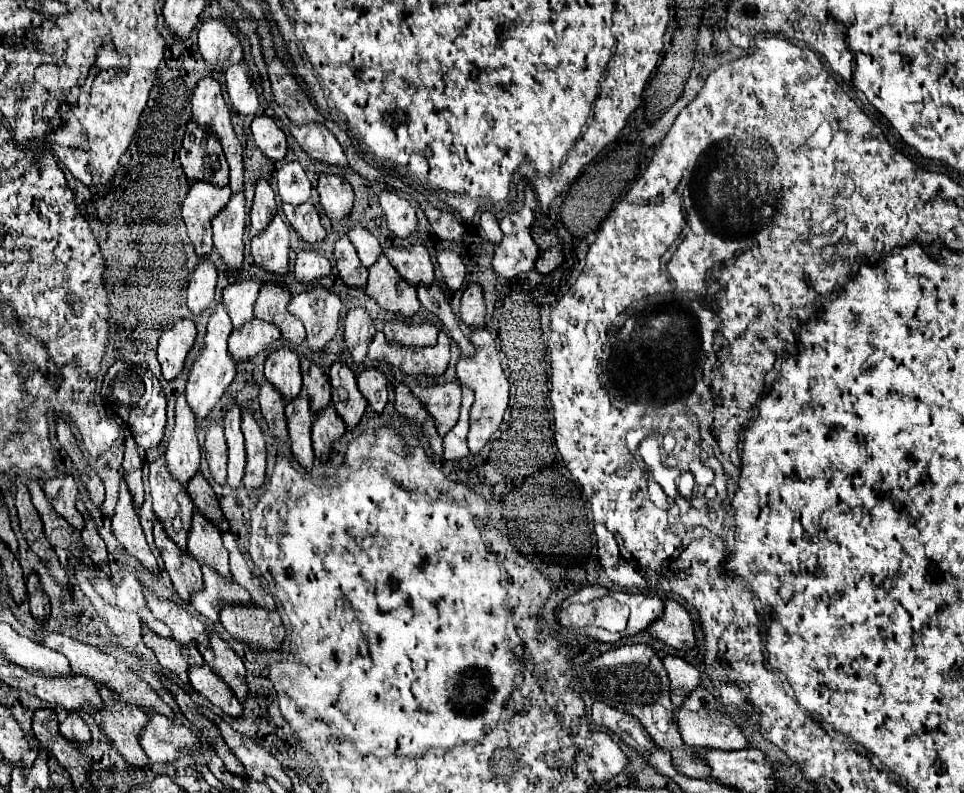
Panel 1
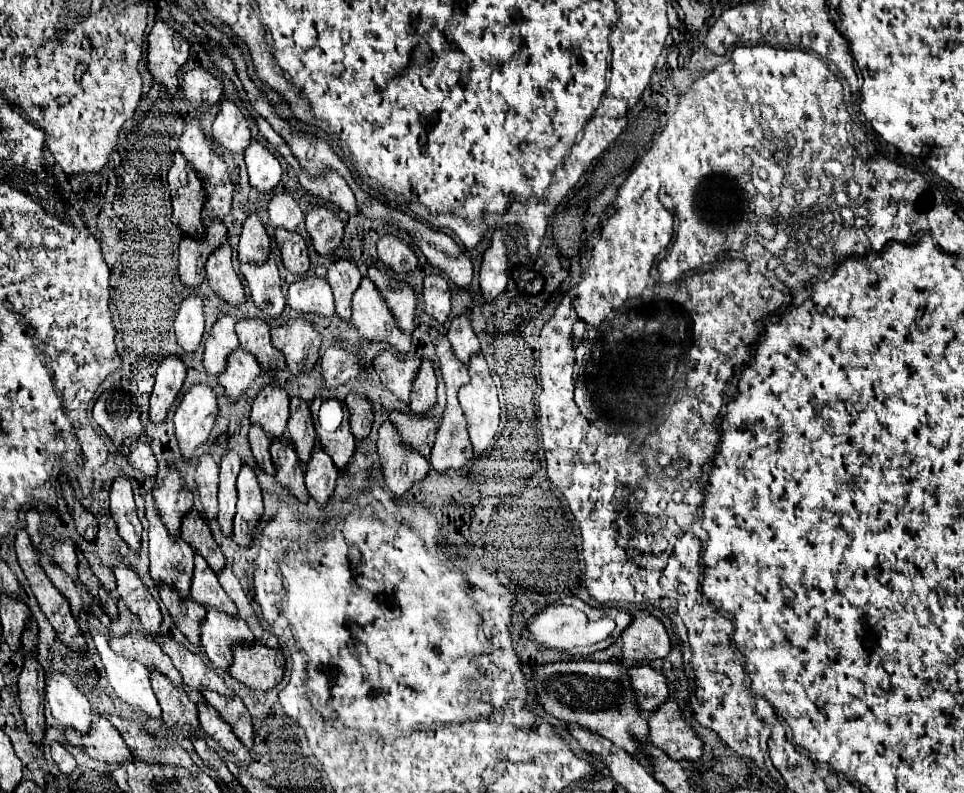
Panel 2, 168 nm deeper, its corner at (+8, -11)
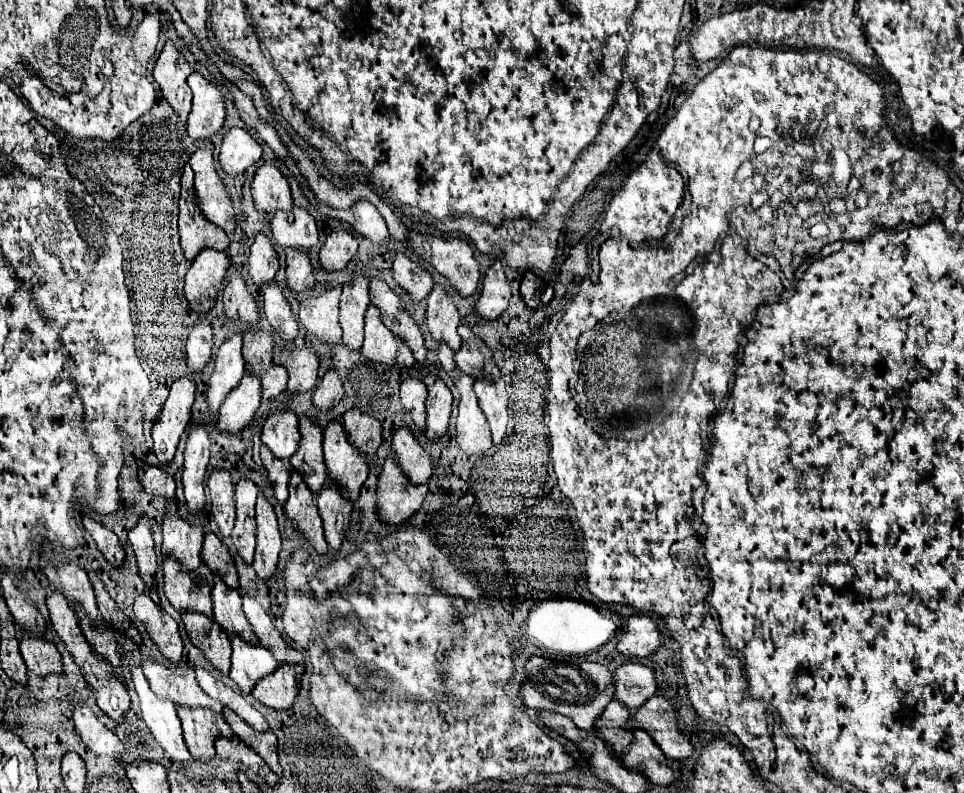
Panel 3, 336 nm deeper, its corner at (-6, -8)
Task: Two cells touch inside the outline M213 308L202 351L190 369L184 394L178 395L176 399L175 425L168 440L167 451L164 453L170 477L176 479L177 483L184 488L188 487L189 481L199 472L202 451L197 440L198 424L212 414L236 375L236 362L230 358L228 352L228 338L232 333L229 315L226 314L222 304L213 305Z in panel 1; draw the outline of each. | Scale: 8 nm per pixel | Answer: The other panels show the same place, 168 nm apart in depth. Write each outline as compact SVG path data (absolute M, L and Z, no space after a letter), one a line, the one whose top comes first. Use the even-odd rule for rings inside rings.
M222 304L213 305L213 308L207 325L207 335L204 337L204 346L190 369L184 392L190 411L195 414L197 424L212 414L236 375L236 362L230 358L228 352L228 338L232 333L229 315L226 314Z
M184 394L178 395L174 409L175 425L164 456L170 477L187 488L189 481L199 472L202 456L197 440L198 424Z

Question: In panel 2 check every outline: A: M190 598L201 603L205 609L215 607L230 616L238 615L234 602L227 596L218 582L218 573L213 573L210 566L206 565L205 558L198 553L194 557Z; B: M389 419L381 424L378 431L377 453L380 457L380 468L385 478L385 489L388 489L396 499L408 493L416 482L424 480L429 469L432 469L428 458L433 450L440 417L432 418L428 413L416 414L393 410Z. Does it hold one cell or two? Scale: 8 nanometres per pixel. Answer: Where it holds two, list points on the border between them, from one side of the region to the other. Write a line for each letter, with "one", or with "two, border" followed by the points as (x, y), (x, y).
A: one
B: two, border (388, 420), (394, 425), (400, 438), (406, 444), (417, 449), (427, 459)

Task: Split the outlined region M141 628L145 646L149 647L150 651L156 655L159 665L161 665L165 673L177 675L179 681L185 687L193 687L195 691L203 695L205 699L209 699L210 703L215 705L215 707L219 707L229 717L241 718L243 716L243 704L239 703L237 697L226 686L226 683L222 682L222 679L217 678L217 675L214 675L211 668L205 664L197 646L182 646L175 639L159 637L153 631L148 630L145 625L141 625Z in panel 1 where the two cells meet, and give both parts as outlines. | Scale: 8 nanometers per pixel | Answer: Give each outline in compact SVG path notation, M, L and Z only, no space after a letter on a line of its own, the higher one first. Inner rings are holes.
M141 625L141 628L145 646L156 655L162 670L165 673L177 675L179 681L188 688L191 668L205 664L197 646L182 646L175 639L159 637L145 625Z
M208 665L193 666L188 677L190 687L193 687L205 699L209 699L210 703L219 707L223 713L232 718L243 716L243 704L239 703L237 697L226 686L226 683L217 678L217 675L213 674Z

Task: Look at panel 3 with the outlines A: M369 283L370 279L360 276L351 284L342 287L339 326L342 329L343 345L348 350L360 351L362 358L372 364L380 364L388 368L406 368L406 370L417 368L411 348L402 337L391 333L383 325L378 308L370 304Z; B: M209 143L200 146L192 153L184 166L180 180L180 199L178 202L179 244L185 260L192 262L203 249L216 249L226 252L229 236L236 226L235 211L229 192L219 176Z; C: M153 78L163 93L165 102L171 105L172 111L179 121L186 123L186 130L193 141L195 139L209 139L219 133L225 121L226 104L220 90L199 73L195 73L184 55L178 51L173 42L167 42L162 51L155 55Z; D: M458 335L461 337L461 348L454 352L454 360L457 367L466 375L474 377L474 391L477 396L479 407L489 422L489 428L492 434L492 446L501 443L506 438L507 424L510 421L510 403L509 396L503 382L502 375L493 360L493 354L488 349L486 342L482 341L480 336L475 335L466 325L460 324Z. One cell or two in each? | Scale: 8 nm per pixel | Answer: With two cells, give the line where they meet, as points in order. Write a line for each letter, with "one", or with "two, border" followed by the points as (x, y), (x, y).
A: two, border (370, 304), (366, 308), (363, 318), (363, 339), (360, 350)
B: two, border (188, 162), (193, 172), (192, 186), (198, 209), (210, 222), (218, 226), (228, 236)
C: two, border (194, 72), (186, 79), (187, 86), (191, 92), (191, 109), (187, 115), (186, 122)
D: two, border (501, 378), (499, 377), (493, 381), (488, 381), (485, 378), (476, 379)

